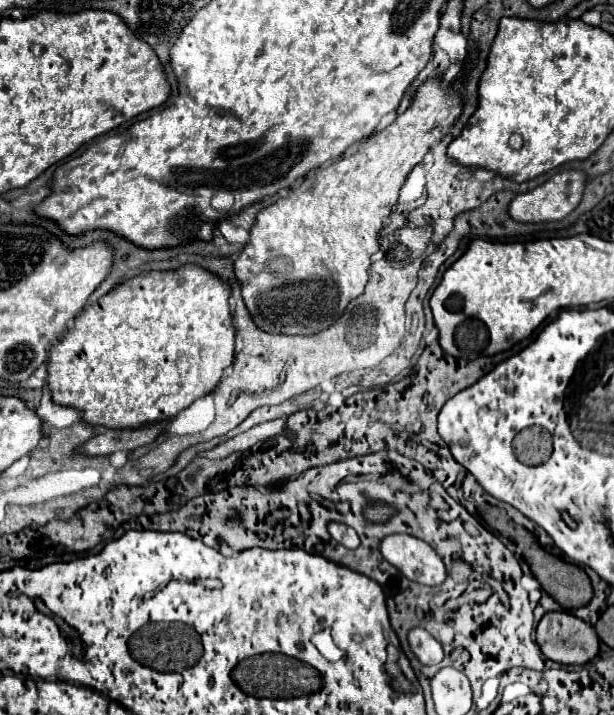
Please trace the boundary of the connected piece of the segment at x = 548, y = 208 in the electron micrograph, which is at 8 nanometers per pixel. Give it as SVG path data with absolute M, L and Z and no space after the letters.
M563 170L557 172L555 176L551 176L545 184L517 194L511 204L509 204L509 216L515 222L557 222L563 220L581 200L583 196L583 188L585 188L585 176L581 176L581 172L571 172L571 170Z

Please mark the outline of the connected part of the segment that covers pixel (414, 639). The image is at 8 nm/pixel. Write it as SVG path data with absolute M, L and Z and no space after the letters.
M413 628L407 638L409 638L411 650L421 660L421 664L431 666L431 664L439 664L443 660L441 644L431 634L427 634L423 628Z

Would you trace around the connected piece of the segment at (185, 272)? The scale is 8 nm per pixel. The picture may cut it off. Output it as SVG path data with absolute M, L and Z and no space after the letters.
M181 266L179 270L169 270L169 272L147 272L135 278L129 278L123 282L119 288L107 292L105 296L99 298L97 306L91 304L87 306L79 318L73 320L73 326L63 334L61 340L57 340L49 348L49 362L47 362L47 388L51 390L51 398L55 404L75 408L83 412L83 422L89 426L107 426L107 428L141 428L145 424L155 424L169 420L177 416L181 410L185 410L189 404L193 404L197 398L207 396L221 380L223 370L233 364L233 350L235 350L235 328L233 328L233 318L229 312L229 284L221 282L215 274L207 272L205 268L199 266Z

